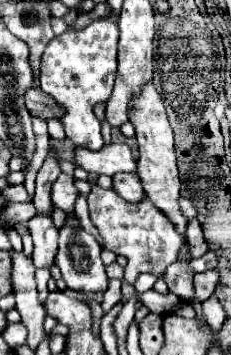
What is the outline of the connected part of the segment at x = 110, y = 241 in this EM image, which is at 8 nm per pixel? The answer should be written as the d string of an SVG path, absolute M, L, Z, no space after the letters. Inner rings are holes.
M96 184L89 193L89 215L105 241L105 249L129 259L129 265L125 267L125 279L129 283L135 283L141 273L163 277L165 269L179 255L181 235L149 199L143 199L141 203L127 203L113 189L103 189ZM153 257L157 257L157 263L153 263Z

